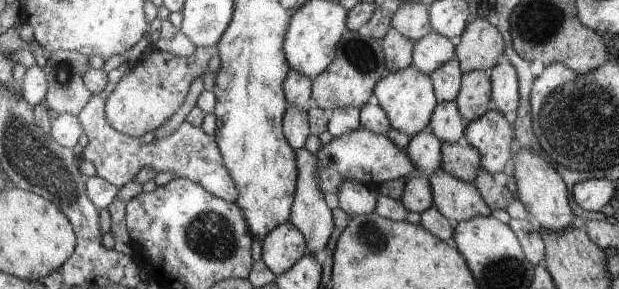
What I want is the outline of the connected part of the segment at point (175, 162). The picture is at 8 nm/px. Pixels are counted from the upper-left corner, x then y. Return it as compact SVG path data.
M108 85L104 91L92 95L89 104L82 109L77 116L83 131L88 136L88 145L80 156L80 160L92 162L99 177L106 179L115 187L122 188L144 167L154 167L156 173L160 171L172 171L176 178L184 178L198 183L202 189L206 189L210 195L224 199L228 203L235 203L238 197L236 185L224 166L222 155L216 144L215 135L208 135L200 127L194 127L188 122L182 123L169 136L161 139L154 139L150 143L144 143L141 138L129 137L120 134L108 124L105 115L105 102L112 92L112 87Z

